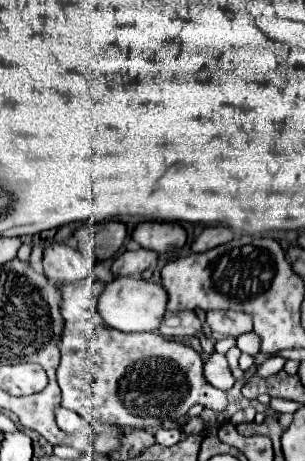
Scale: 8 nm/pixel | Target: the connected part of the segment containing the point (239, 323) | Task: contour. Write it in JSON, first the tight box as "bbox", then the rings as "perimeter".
{"bbox":[206,311,252,337],"perimeter":[[[208,311],[206,323],[214,333],[220,333],[224,337],[238,337],[242,333],[252,331],[250,317],[234,311]]]}

